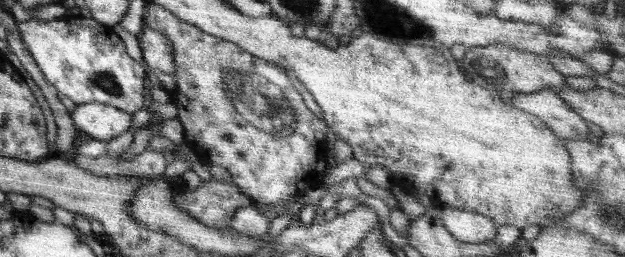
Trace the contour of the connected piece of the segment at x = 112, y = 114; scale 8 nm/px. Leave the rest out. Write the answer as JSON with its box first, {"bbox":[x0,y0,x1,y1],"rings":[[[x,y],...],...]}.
{"bbox":[70,103,135,141],"rings":[[[100,103],[77,105],[70,117],[83,136],[104,141],[123,134],[135,121],[133,114]]]}

